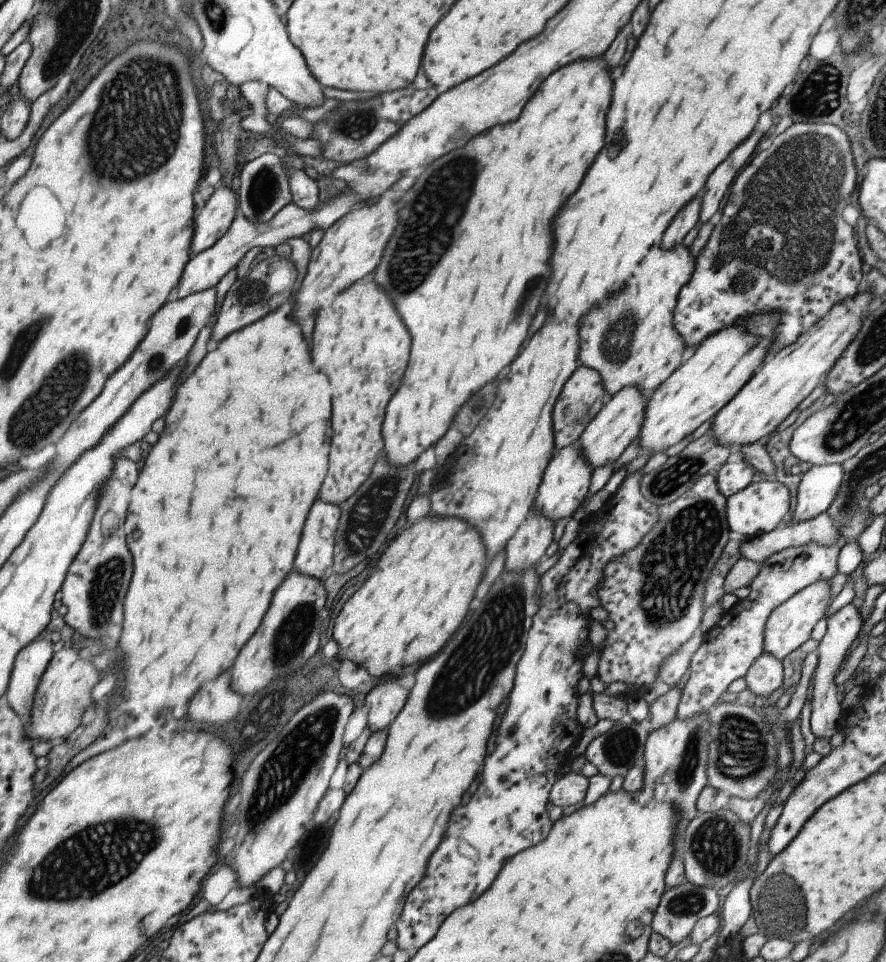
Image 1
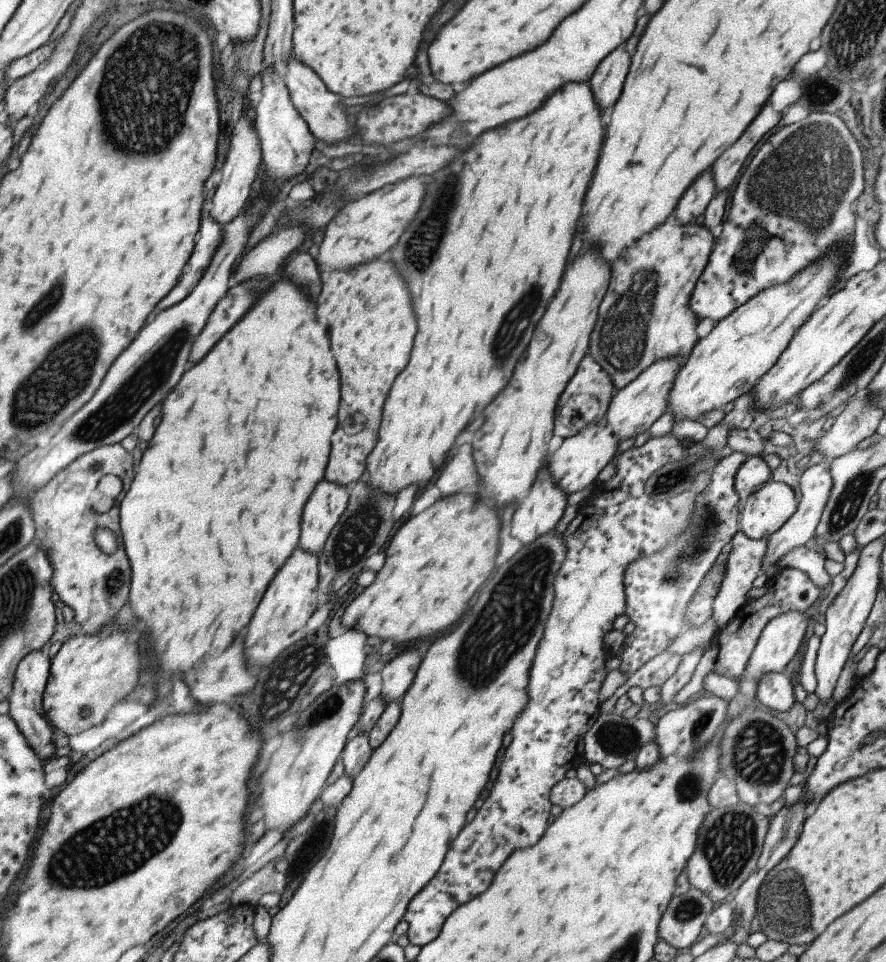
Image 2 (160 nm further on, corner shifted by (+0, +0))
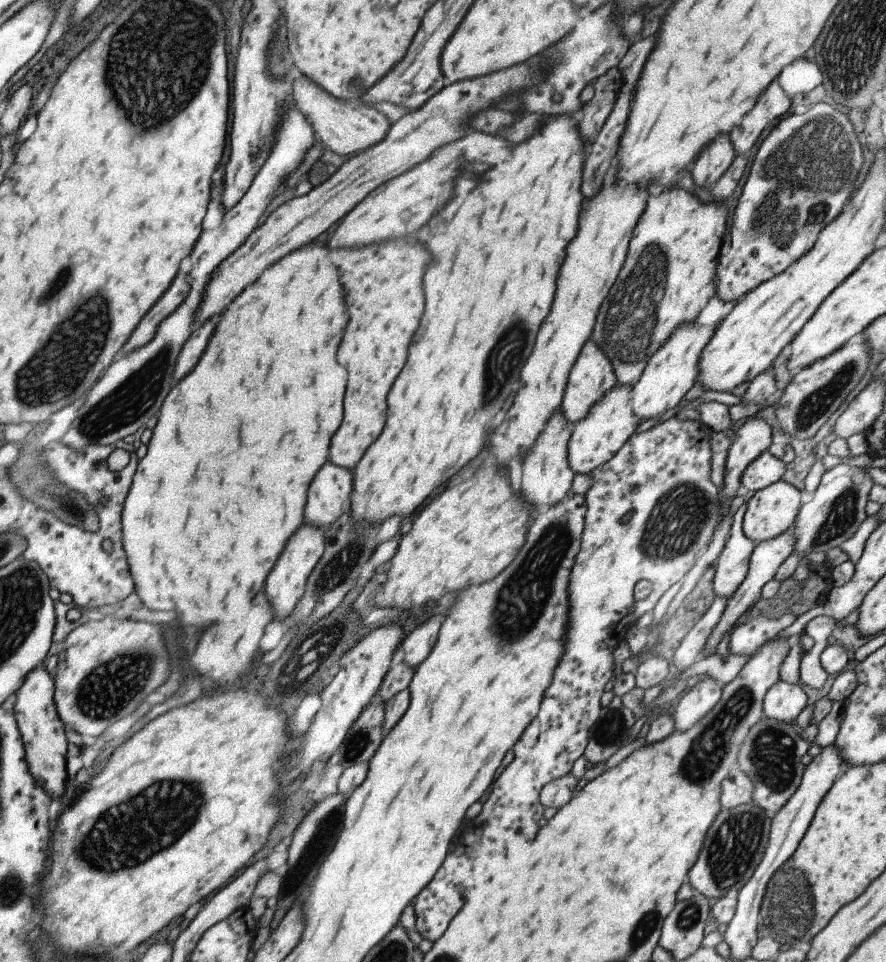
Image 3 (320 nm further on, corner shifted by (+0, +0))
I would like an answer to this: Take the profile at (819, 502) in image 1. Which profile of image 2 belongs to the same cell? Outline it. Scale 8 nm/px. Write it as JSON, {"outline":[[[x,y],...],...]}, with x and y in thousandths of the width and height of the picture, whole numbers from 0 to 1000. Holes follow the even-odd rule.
{"outline":[[[928,478],[924,482],[913,484],[913,486],[911,485],[903,490],[901,501],[904,518],[902,518],[897,532],[872,555],[865,559],[865,569],[858,586],[857,597],[862,597],[868,588],[875,587],[883,578],[886,578],[895,570],[911,567],[919,557],[929,528],[933,524],[933,518],[938,514],[938,503],[940,503],[938,495],[936,495],[935,482],[935,479]]]}

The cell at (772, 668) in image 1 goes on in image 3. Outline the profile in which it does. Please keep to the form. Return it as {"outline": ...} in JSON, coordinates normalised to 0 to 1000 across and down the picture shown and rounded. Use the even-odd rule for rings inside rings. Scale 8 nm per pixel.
{"outline":[[[878,707],[860,728],[860,742],[867,747],[893,753],[909,735],[911,727],[902,712]]]}

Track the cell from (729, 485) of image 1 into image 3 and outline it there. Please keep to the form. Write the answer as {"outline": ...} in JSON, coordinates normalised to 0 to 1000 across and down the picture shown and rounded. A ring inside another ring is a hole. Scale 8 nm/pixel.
{"outline":[[[863,469],[843,483],[835,495],[835,503],[847,515],[879,500],[886,489],[887,483],[881,478]]]}

